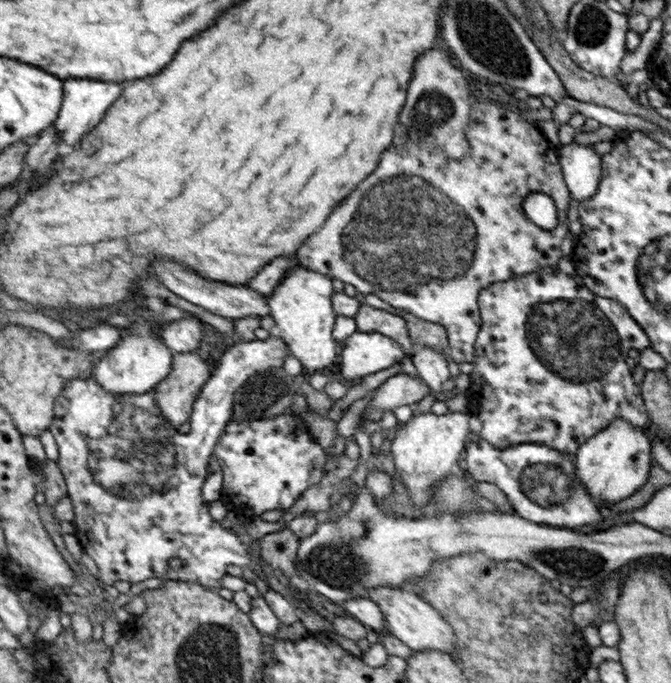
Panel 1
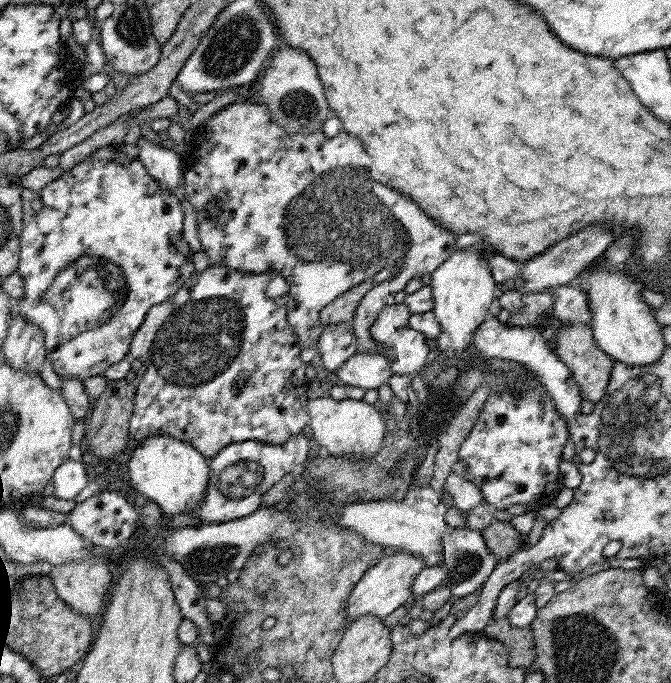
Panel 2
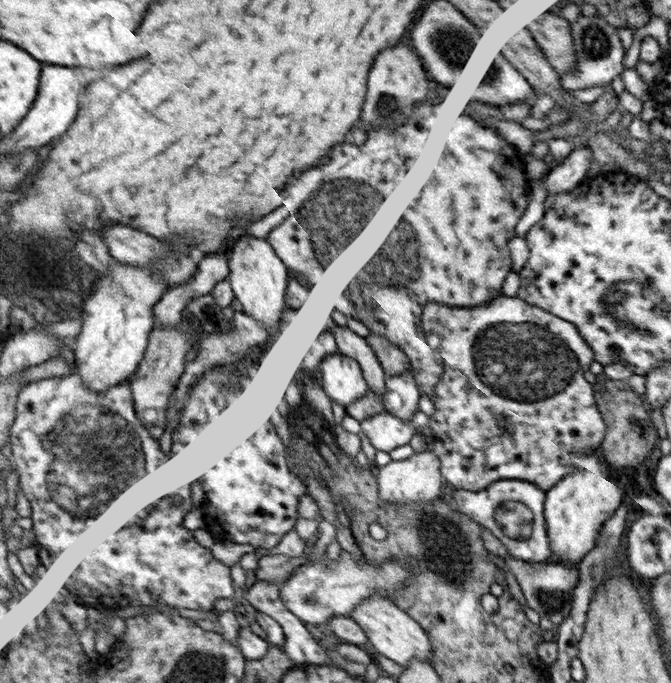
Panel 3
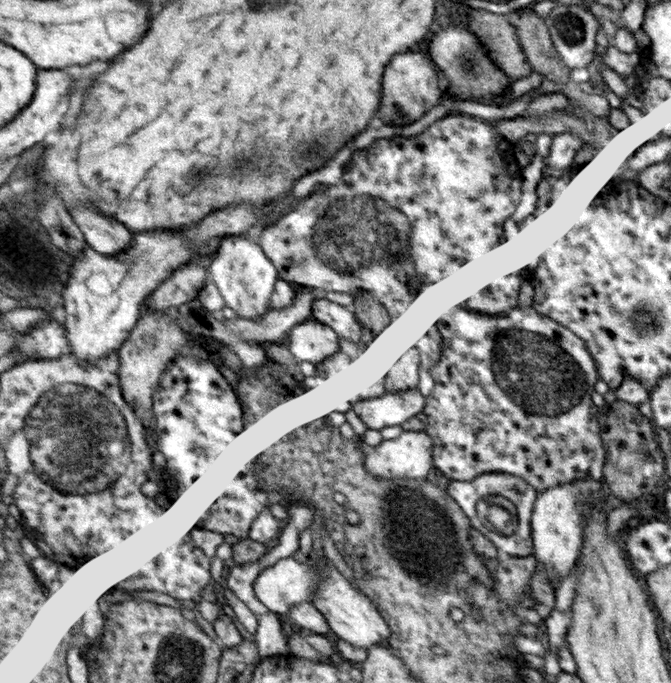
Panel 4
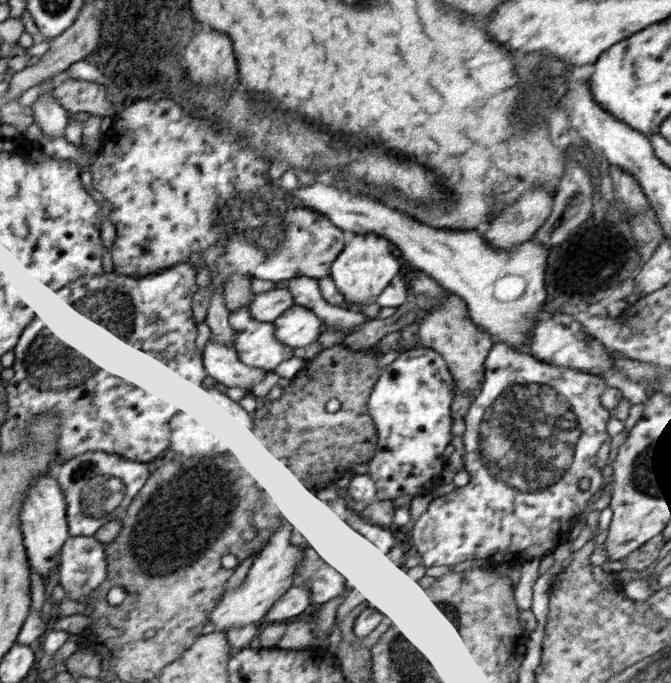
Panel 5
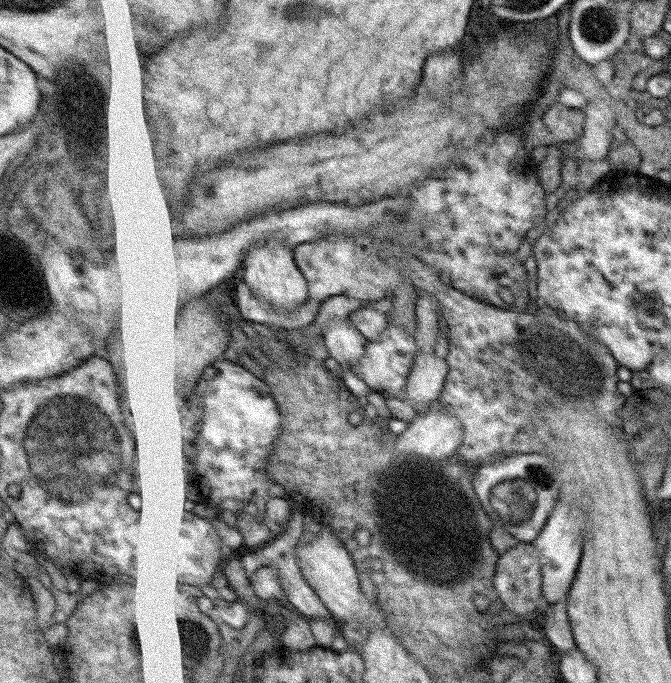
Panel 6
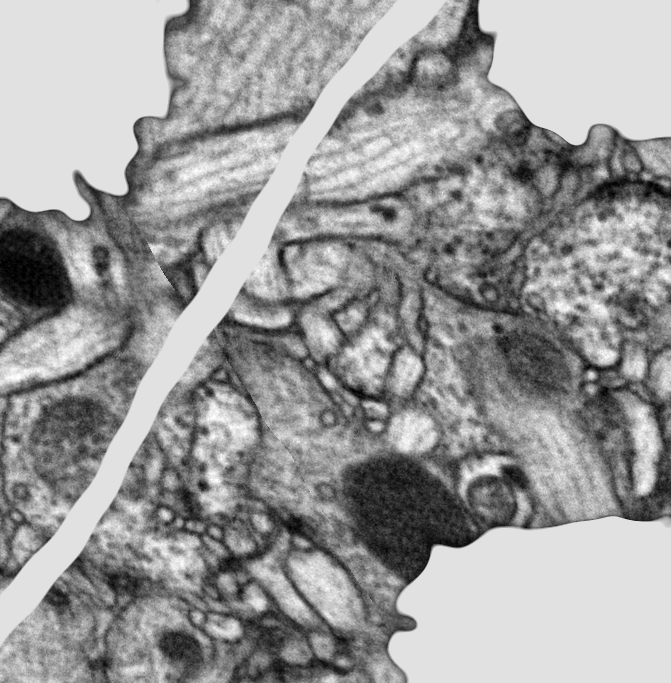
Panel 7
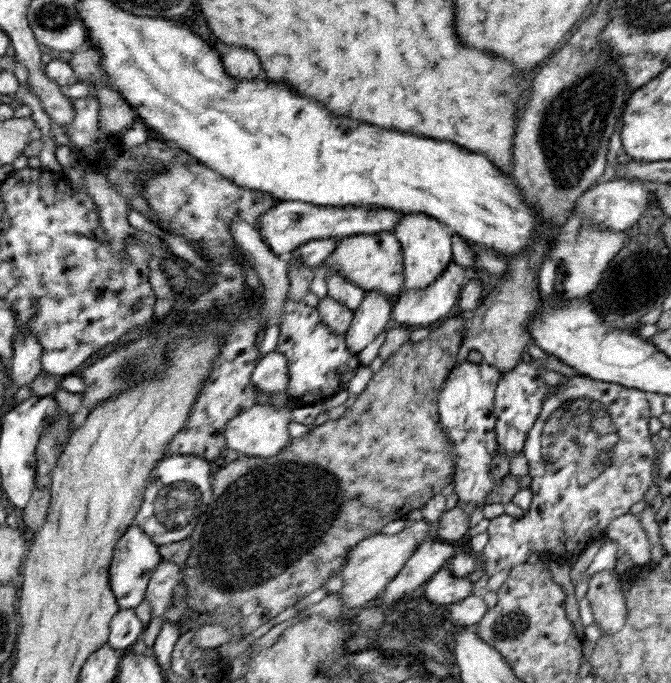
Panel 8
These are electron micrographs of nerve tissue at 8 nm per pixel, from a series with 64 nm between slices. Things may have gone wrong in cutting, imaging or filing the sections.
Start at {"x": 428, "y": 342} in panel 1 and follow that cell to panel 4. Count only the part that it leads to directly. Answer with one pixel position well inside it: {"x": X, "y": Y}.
{"x": 372, "y": 314}

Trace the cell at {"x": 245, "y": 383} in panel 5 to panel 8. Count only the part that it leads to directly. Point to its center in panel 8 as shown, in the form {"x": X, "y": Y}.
{"x": 267, "y": 373}

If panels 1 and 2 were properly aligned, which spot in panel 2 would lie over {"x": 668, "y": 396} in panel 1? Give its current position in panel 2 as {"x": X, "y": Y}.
{"x": 107, "y": 408}

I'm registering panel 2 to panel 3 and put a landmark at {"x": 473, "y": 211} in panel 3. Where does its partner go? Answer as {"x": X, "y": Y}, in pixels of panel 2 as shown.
{"x": 235, "y": 186}

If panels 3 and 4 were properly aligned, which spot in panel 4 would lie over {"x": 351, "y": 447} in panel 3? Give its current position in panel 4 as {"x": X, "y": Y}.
{"x": 335, "y": 427}

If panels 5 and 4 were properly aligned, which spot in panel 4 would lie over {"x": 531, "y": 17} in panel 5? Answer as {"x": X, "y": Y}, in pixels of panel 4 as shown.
{"x": 98, "y": 20}

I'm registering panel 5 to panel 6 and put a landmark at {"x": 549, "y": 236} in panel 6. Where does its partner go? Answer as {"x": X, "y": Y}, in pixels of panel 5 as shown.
{"x": 88, "y": 207}

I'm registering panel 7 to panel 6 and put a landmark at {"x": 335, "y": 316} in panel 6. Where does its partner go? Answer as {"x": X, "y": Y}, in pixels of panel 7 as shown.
{"x": 317, "y": 316}

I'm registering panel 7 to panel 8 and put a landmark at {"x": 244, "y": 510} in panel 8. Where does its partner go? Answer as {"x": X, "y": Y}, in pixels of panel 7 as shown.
{"x": 428, "y": 509}

